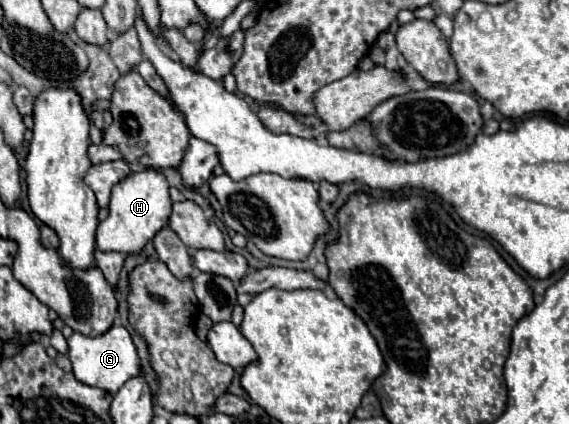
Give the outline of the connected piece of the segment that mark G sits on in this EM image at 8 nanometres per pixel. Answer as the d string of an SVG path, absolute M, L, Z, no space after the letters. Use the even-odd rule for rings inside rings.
M113 324L105 334L99 336L85 336L79 332L73 332L71 338L67 338L69 344L69 360L73 362L73 374L79 382L89 386L99 386L111 394L115 394L129 378L139 374L139 356L137 348L131 340L131 334L125 326Z

